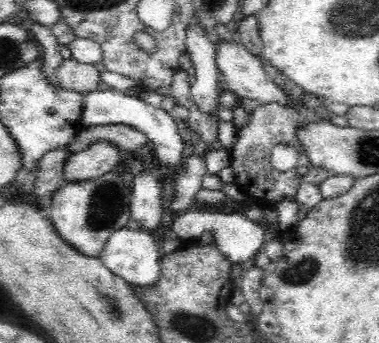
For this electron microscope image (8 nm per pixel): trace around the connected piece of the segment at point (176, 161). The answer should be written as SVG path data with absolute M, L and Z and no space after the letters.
M116 89L110 91L92 91L85 95L81 115L81 123L86 128L93 125L121 124L130 125L148 137L149 144L156 159L168 169L180 173L183 169L184 141L178 132L177 123L166 110L148 105L137 97L121 93Z

